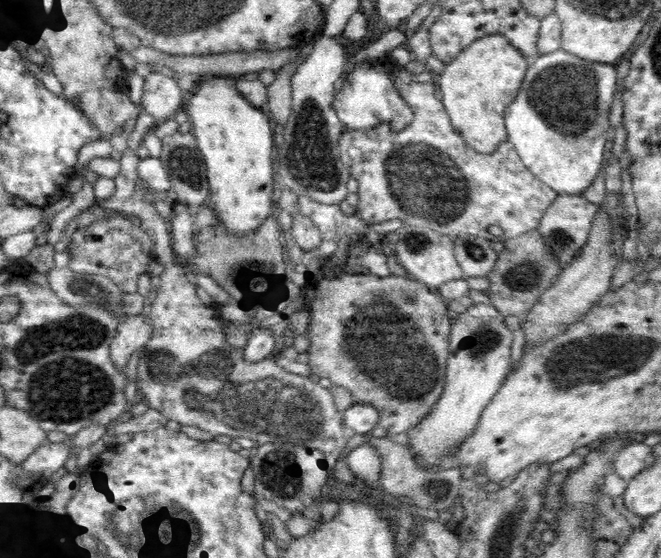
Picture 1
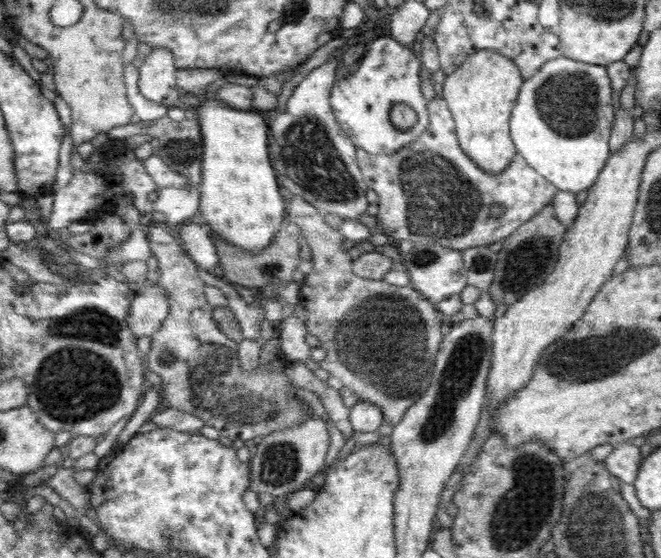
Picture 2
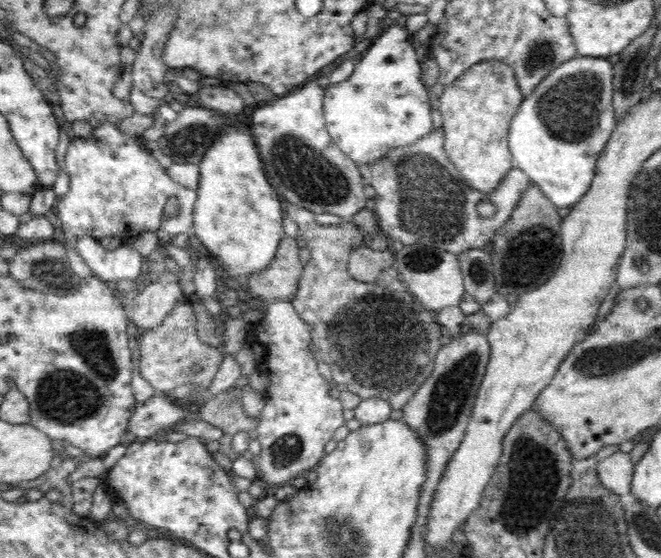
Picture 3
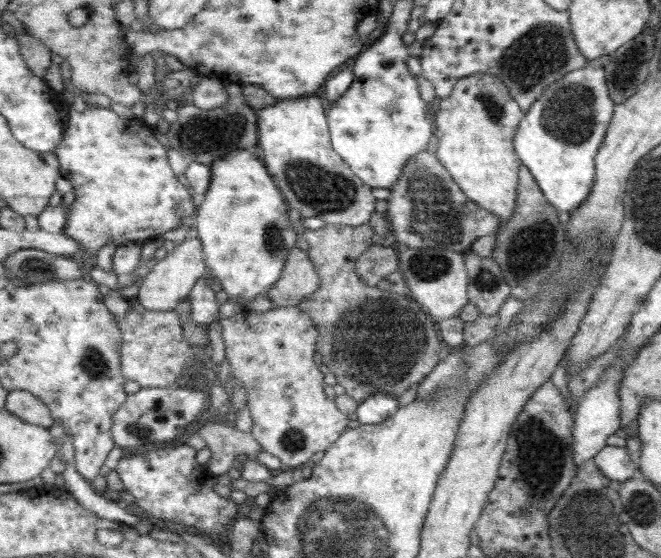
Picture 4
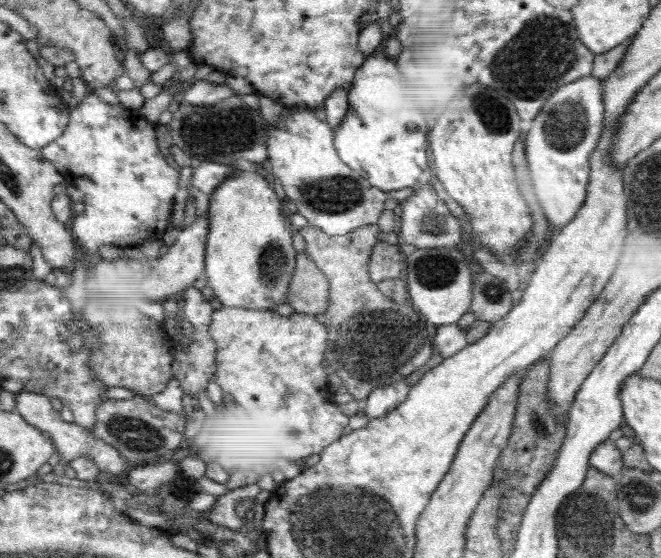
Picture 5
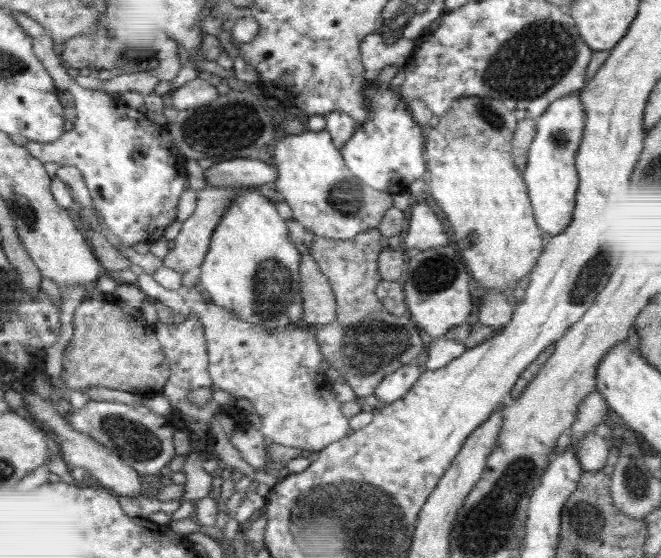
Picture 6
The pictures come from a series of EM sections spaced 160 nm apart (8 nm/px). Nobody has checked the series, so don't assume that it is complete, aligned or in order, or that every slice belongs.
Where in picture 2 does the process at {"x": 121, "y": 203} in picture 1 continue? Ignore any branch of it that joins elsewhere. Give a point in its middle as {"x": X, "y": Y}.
{"x": 201, "y": 372}

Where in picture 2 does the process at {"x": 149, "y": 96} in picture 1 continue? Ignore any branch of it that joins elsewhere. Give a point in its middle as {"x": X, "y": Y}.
{"x": 157, "y": 76}

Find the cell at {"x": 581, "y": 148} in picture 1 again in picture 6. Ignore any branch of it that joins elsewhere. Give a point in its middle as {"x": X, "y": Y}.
{"x": 552, "y": 179}

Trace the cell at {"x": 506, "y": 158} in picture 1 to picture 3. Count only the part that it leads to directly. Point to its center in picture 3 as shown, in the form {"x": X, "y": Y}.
{"x": 421, "y": 197}

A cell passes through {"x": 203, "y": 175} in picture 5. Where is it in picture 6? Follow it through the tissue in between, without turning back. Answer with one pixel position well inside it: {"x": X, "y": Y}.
{"x": 250, "y": 172}

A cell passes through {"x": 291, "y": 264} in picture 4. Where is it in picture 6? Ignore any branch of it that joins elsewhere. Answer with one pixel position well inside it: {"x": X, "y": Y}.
{"x": 321, "y": 304}

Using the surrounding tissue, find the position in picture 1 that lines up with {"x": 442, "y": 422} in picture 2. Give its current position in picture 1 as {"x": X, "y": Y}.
{"x": 446, "y": 421}

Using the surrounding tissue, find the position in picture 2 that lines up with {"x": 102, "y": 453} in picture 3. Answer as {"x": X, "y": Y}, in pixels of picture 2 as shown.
{"x": 103, "y": 448}

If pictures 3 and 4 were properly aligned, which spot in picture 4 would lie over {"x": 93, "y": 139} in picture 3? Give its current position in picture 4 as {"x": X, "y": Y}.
{"x": 96, "y": 140}

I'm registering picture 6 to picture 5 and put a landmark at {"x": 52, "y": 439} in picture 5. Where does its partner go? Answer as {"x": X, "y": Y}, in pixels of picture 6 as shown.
{"x": 52, "y": 439}

